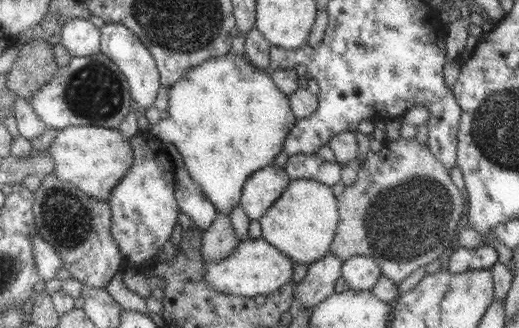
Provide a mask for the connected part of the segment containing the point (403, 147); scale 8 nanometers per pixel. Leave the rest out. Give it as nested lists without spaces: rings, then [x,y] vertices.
[[[385,138],[382,145],[379,151],[366,153],[357,179],[336,197],[338,227],[329,252],[341,258],[341,263],[352,255],[369,256],[381,269],[381,275],[398,285],[409,273],[437,259],[443,249],[449,248],[463,215],[465,199],[451,182],[448,170],[426,149],[427,143],[419,144],[414,138],[395,141]]]

